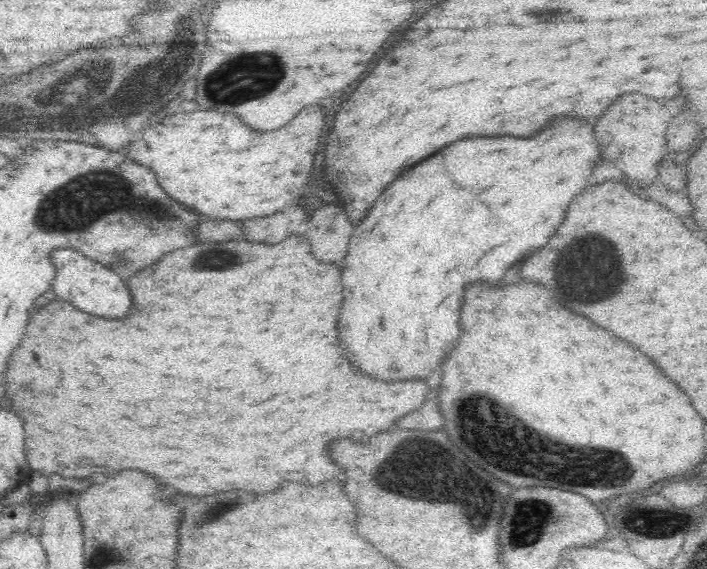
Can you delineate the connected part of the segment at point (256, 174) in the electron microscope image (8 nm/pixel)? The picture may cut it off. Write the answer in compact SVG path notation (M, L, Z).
M318 104L306 106L306 110L302 110L302 114L298 114L290 122L290 126L270 132L256 132L250 126L242 124L242 120L230 112L184 112L168 116L160 120L158 126L148 128L142 140L130 144L128 158L152 168L162 188L178 202L186 204L188 208L194 208L198 214L218 216L226 220L248 220L256 216L270 216L282 212L290 200L306 192L312 178L314 158L324 132L324 124L326 114Z

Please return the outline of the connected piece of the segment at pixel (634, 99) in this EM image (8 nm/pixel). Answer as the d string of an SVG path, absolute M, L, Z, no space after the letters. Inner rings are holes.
M642 94L622 96L596 124L596 140L602 154L614 160L618 166L630 170L634 184L638 188L648 188L658 178L658 164L666 156L666 128L674 116L686 108L688 98L678 96L674 100L654 100Z

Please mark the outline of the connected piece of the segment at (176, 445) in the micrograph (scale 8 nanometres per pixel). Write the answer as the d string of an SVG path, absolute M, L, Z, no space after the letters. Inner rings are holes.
M290 236L280 244L252 244L252 242L230 242L220 244L220 250L234 252L234 264L224 268L204 268L202 252L204 250L174 250L166 254L162 262L156 262L154 272L140 272L130 278L130 290L134 298L134 306L128 318L122 320L106 320L96 318L86 312L72 308L68 302L52 302L30 318L26 328L26 338L14 350L10 358L8 376L8 398L14 402L12 410L24 418L26 426L26 454L28 462L34 470L44 476L58 472L66 478L90 478L94 472L114 474L124 468L134 468L148 472L158 478L166 486L174 486L176 490L190 496L206 496L212 492L228 492L228 490L246 490L256 494L266 494L276 490L284 482L300 482L308 486L316 486L320 482L332 480L338 472L338 466L330 456L326 456L330 444L338 438L352 438L356 442L368 440L378 432L388 430L402 416L412 410L418 410L426 402L426 394L430 386L424 380L406 380L406 382L382 382L372 380L364 372L360 372L346 356L346 350L340 346L338 338L338 312L342 306L342 272L334 264L322 264L310 254L308 240L304 236ZM294 270L306 270L308 276L296 276ZM302 278L310 278L310 284L302 284Z

